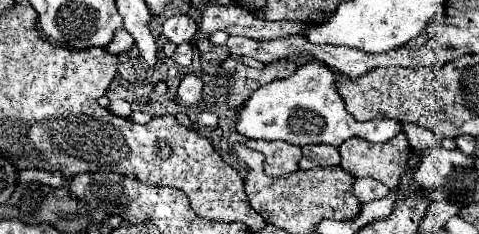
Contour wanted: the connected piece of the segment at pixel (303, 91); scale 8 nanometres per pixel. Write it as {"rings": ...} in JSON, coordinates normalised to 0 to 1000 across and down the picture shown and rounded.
{"rings":[[[641,265],[624,282],[608,325],[570,342],[537,376],[495,504],[495,564],[528,598],[591,598],[616,624],[691,615],[712,624],[729,590],[758,590],[770,607],[808,607],[837,564],[837,530],[820,504],[779,504],[745,521],[724,470],[704,385],[704,299],[691,299],[666,265]]]}

